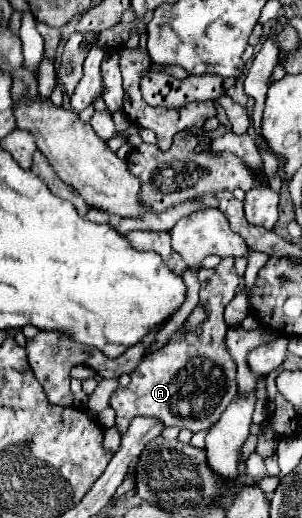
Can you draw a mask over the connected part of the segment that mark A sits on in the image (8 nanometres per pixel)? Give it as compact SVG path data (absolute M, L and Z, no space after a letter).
M223 258L217 268L199 270L199 302L205 310L205 320L193 332L185 332L185 326L181 324L163 348L141 360L131 374L131 384L113 392L111 408L117 414L115 424L121 434L125 434L135 416L157 416L165 426L189 428L193 432L207 430L231 404L237 394L237 380L235 362L223 346L227 332L223 310L233 300L239 286L239 276L233 268L233 258Z

